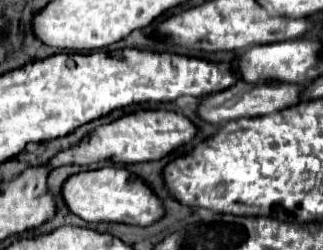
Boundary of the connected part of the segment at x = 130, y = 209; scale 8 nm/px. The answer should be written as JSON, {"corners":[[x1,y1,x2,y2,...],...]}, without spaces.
{"corners":[[98,168,98,170,86,170,70,176,62,184,62,200,66,208,86,220,86,222,124,222,124,224,136,224,136,226,148,226,164,216,162,202,156,198,156,194,134,174,130,174,124,168]]}

